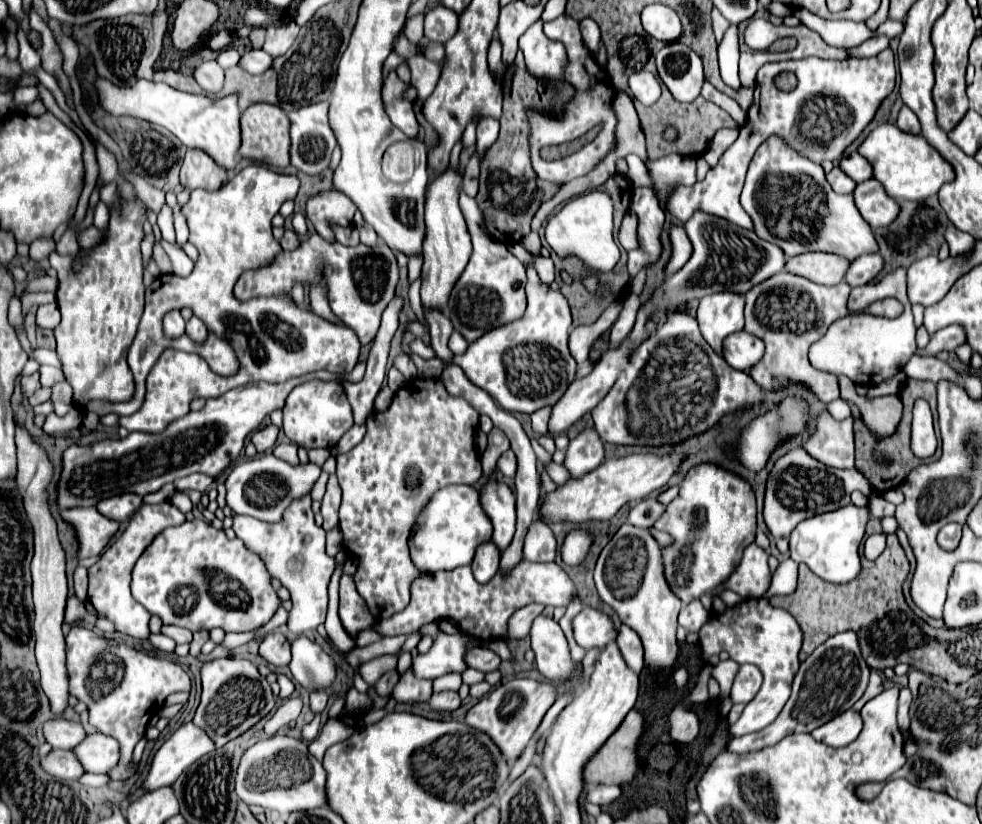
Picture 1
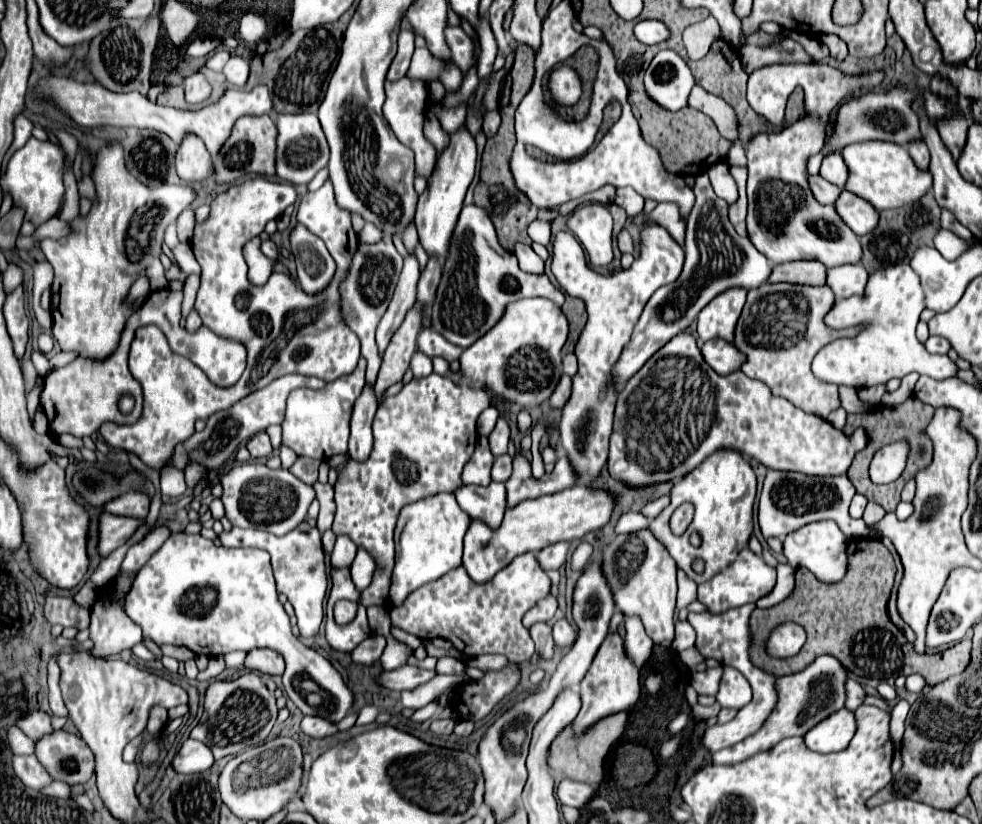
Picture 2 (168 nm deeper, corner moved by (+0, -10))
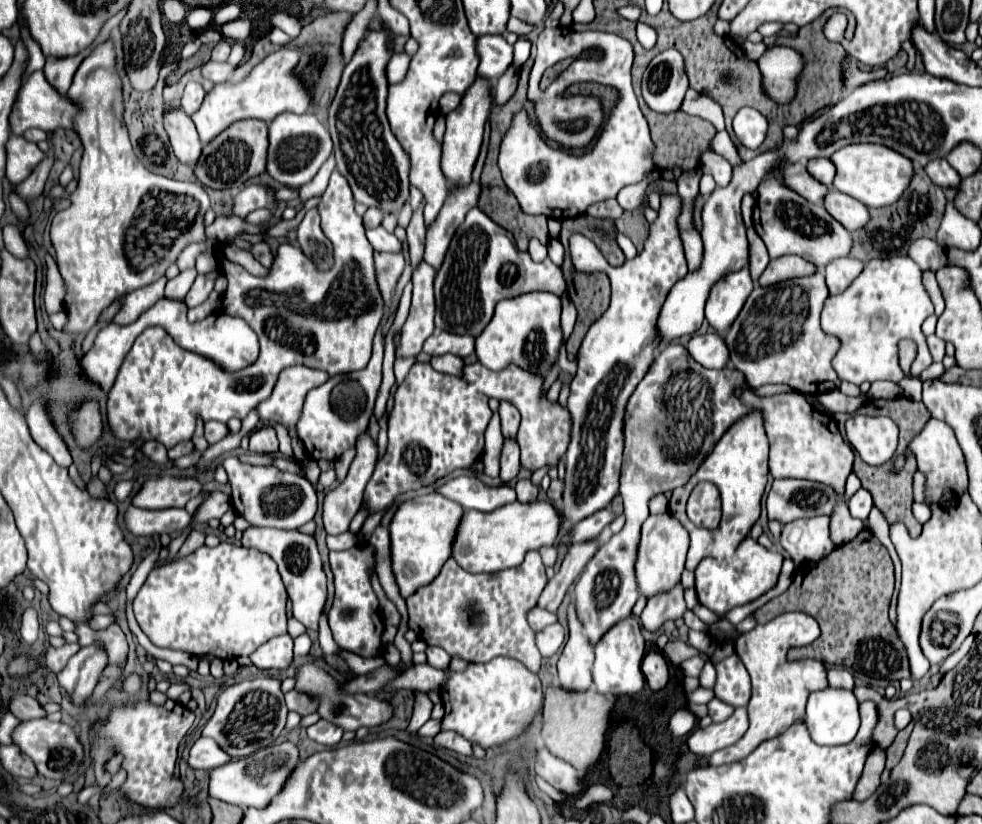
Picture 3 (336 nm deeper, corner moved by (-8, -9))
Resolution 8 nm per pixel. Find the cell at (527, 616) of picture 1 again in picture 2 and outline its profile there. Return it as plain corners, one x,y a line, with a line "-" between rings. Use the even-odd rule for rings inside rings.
548,595
546,599
538,601
538,603
524,615
524,627
530,627
530,625
534,625
534,623
538,623
538,621
550,621
550,619
554,617
556,609
558,609
558,603
556,603
554,595

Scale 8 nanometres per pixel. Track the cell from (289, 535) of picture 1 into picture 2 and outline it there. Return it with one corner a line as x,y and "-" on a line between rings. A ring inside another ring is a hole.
306,521
282,537
276,537
266,531
256,531
256,529
232,527
230,531
224,531
220,535
220,541
224,547
256,547
268,551
272,557
272,569
274,569
278,593
284,593
288,601
294,605
300,637
304,639
316,637
320,623
324,619
324,597
328,585
328,571
324,563
320,531
312,529

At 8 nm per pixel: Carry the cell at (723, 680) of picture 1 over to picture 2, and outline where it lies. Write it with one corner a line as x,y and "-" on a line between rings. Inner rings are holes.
722,667
706,669
704,673
694,673
692,687
698,691
698,695
716,695
720,681
722,681

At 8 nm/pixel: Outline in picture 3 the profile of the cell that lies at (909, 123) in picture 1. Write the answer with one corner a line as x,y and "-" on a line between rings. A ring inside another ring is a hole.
932,160
924,170
930,176
930,180
934,184
940,184
942,188
958,188
958,184
962,182
958,172
946,160

